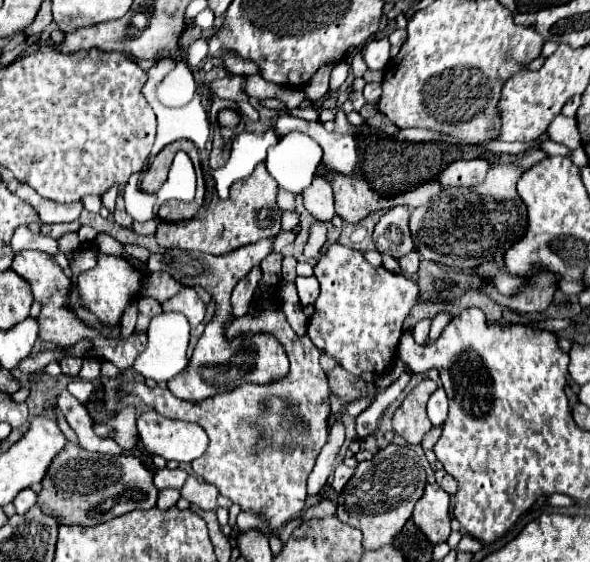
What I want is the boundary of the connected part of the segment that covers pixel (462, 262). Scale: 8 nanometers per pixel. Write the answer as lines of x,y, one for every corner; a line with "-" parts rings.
534,150
522,156
522,160
494,164
482,184
474,188
444,188
426,206
414,208
410,216
414,250
426,260
460,272
470,272
484,262
504,266
506,250
510,250
528,228
526,204
516,192
516,182
524,170
540,162
544,156
542,150

